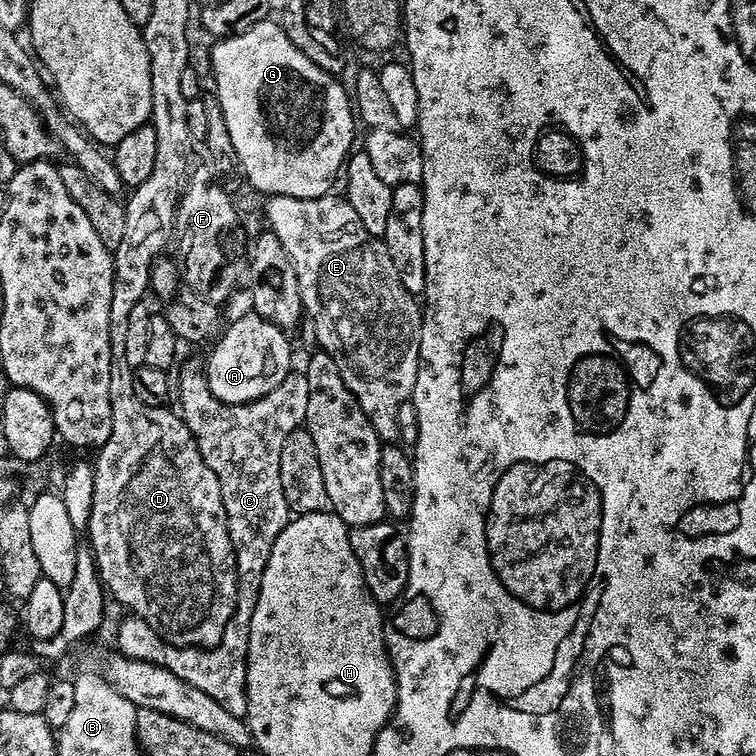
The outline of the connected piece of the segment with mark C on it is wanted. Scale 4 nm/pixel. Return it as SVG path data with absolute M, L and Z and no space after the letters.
M188 364L180 372L180 384L178 380L178 396L180 392L180 408L178 407L178 415L184 421L184 425L190 430L190 434L196 439L198 450L202 454L202 458L206 462L206 466L210 466L210 470L214 470L214 474L218 478L218 486L222 486L222 502L226 506L226 518L228 519L228 529L230 530L230 542L232 548L236 552L236 609L230 618L230 622L226 622L226 630L222 634L222 638L218 642L218 646L213 648L176 648L173 644L168 644L158 635L156 631L148 625L141 616L135 614L125 615L121 628L118 630L118 638L115 647L118 652L130 659L145 660L146 663L154 663L166 670L170 670L172 674L176 674L178 678L184 679L190 686L197 687L198 690L205 691L206 694L214 698L220 706L224 706L232 715L244 718L248 715L248 691L246 690L246 670L248 669L248 639L250 638L250 618L254 618L254 606L258 602L258 594L260 593L260 583L262 582L262 574L266 570L266 562L270 562L270 550L274 550L274 542L278 538L278 534L282 534L282 530L289 522L290 513L286 506L286 496L282 494L282 478L280 477L280 459L282 458L282 442L286 442L286 434L290 434L296 428L301 427L304 423L304 415L306 414L306 402L308 401L308 378L305 373L298 373L293 370L288 373L283 382L270 394L264 395L260 399L256 399L249 404L224 404L218 398L214 398L214 394L208 385L208 378L203 367L195 368L194 365Z

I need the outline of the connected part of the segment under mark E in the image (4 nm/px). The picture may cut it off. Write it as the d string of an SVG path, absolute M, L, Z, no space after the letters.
M329 194L318 198L268 196L266 202L268 202L268 205L265 206L264 212L268 215L267 227L278 238L278 242L282 242L282 246L286 246L286 254L290 254L290 262L294 262L294 274L298 278L300 303L307 319L308 316L312 319L312 332L316 335L317 342L320 343L317 345L326 354L330 354L330 358L334 358L334 366L338 366L338 374L342 378L342 382L346 382L346 386L354 394L358 406L362 406L362 414L366 414L366 418L370 418L370 426L374 426L374 430L380 435L381 441L395 441L398 437L398 406L402 406L402 402L411 400L418 366L420 365L422 308L417 297L411 296L406 290L406 286L402 286L402 278L398 278L398 270L394 270L394 262L390 262L390 254L386 254L383 239L370 234L370 230L366 230L366 226L362 226L358 214L354 214L354 206L350 206L343 195Z

